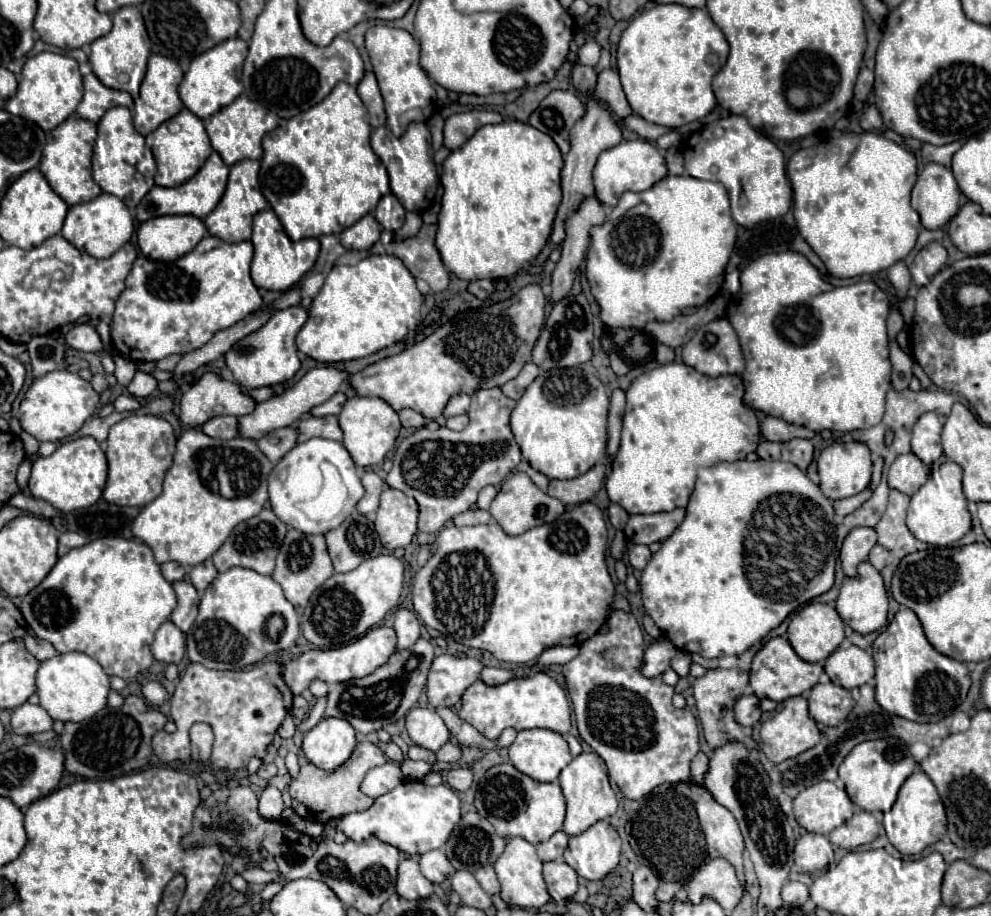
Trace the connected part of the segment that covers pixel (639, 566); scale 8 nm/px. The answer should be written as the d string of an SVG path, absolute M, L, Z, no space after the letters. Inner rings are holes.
M630 546L630 550L628 550L628 560L630 560L630 564L632 564L632 568L636 568L636 570L644 570L644 566L648 564L648 558L650 558L652 554L650 554L650 550L648 550L648 546Z

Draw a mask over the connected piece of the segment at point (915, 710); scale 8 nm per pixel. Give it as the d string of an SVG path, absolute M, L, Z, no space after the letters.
M900 608L894 620L876 638L872 650L876 665L875 699L890 714L912 722L938 722L966 700L970 688L966 664L936 652L912 610Z

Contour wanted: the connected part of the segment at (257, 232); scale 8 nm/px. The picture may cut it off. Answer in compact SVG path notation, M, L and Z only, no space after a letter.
M270 208L256 214L254 224L252 224L252 244L254 244L252 280L258 288L276 290L276 292L286 292L292 286L296 286L300 278L314 266L320 252L320 244L316 238L304 238L300 242L290 240L278 216Z

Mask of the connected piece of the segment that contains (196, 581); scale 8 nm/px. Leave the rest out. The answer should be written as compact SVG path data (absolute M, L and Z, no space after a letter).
M208 558L208 560L192 566L192 570L190 570L190 582L192 582L194 588L198 590L198 594L202 594L202 592L210 586L212 578L216 578L216 574L218 574L218 570L214 568L212 560Z

